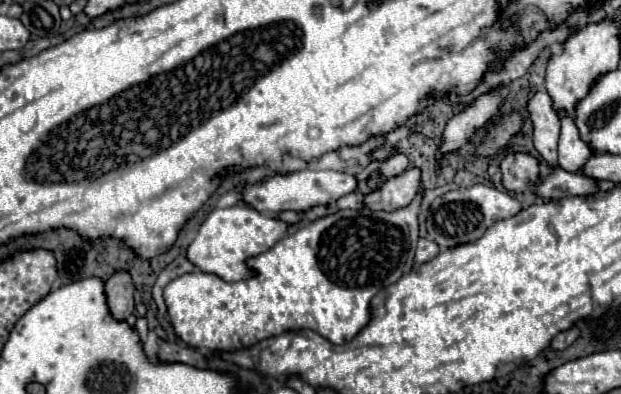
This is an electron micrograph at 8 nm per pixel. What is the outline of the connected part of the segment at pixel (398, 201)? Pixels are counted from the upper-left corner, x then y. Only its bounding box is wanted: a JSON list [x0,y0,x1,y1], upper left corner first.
[364,169,420,211]

